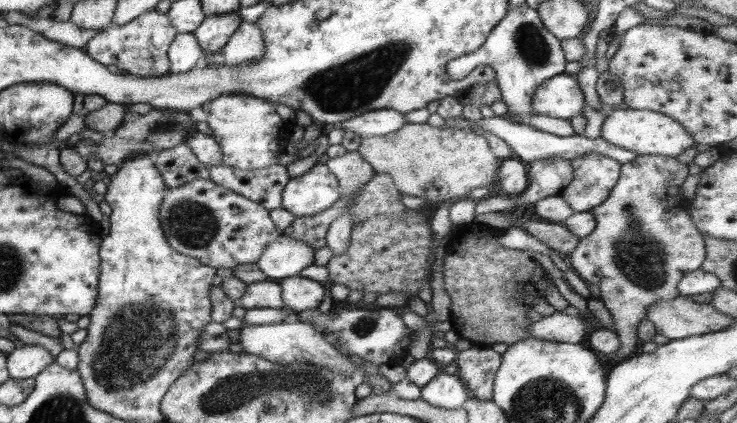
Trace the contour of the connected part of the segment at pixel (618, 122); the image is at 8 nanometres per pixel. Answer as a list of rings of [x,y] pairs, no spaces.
[[[613,108],[601,123],[600,137],[639,155],[663,155],[676,157],[683,150],[695,145],[683,127],[672,118],[650,110]]]

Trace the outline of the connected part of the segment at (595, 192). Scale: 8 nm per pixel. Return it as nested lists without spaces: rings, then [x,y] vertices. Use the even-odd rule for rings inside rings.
[[[584,154],[570,160],[574,177],[559,196],[572,212],[587,212],[603,202],[617,182],[620,164],[600,154]]]

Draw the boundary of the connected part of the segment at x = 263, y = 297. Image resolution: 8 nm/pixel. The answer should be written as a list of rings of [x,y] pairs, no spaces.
[[[272,280],[253,282],[245,286],[245,294],[241,296],[241,299],[237,299],[233,303],[245,310],[248,308],[282,308],[281,288],[277,282]]]

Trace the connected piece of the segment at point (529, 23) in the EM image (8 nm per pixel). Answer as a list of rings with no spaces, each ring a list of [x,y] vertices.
[[[524,4],[509,7],[507,14],[484,38],[479,48],[469,54],[453,57],[446,62],[445,70],[450,79],[459,80],[477,66],[492,68],[501,102],[506,104],[512,116],[527,118],[535,113],[530,104],[536,88],[548,78],[563,73],[565,62],[560,41],[543,27],[537,11]]]

